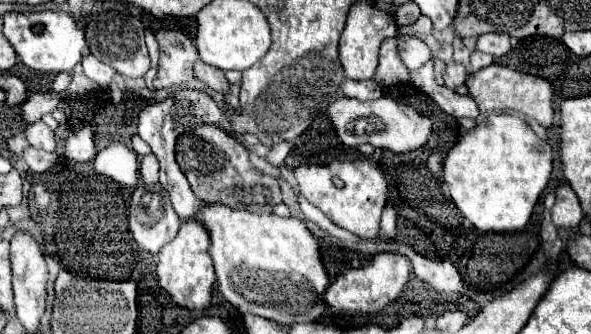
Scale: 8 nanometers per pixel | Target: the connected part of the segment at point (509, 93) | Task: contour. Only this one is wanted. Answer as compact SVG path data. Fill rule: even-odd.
M491 64L481 72L469 74L469 80L465 84L469 86L469 94L477 100L481 114L511 110L511 112L521 112L525 116L535 118L545 128L553 124L553 86L545 78L509 70L499 64Z

